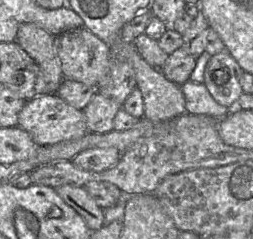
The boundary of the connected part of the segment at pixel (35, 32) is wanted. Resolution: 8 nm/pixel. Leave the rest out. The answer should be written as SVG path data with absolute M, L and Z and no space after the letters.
M22 23L18 28L16 42L34 59L44 75L53 83L61 84L64 76L54 37L34 23Z

